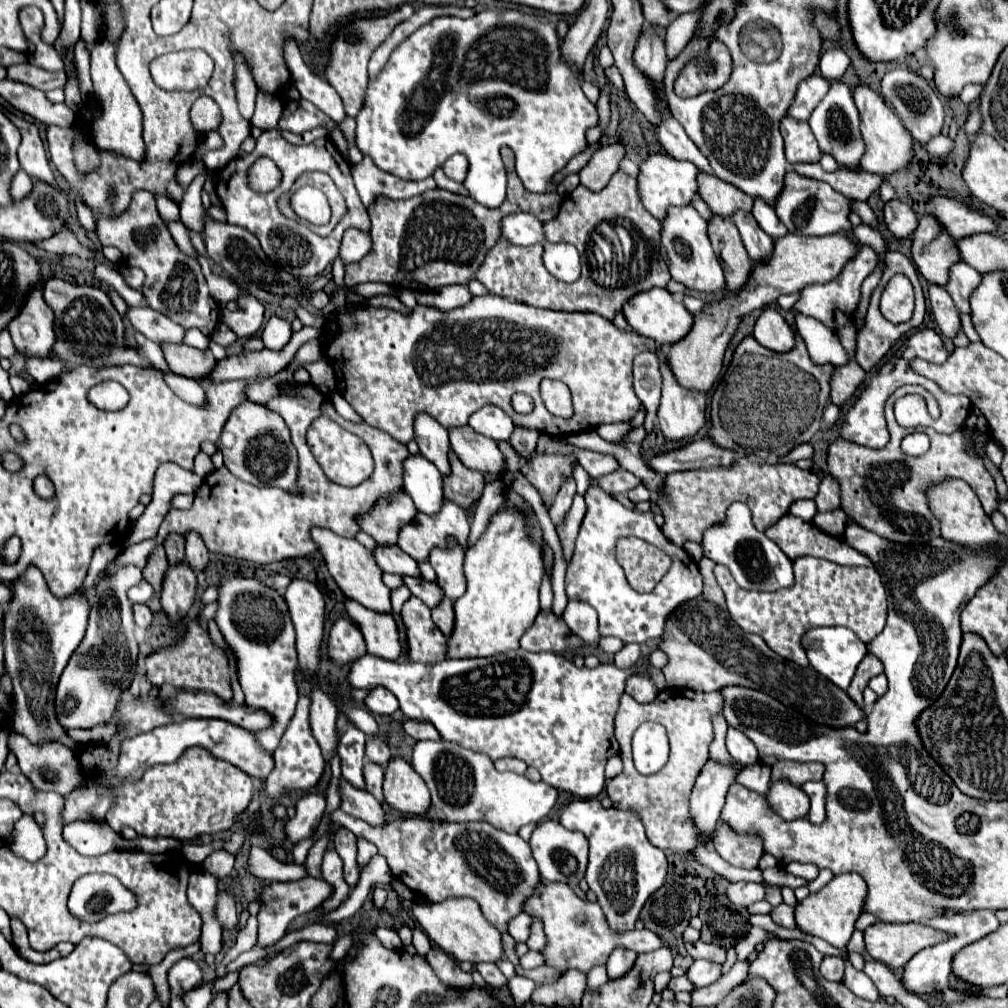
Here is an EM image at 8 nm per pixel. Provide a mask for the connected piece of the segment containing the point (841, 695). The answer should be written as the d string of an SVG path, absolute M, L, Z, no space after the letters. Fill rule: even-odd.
M707 557L699 561L705 583L703 593L679 605L671 613L671 619L667 619L667 631L663 631L663 639L659 641L659 649L667 655L667 665L661 669L667 685L693 691L719 691L725 685L743 685L779 699L783 705L797 709L817 723L841 727L861 721L865 717L863 709L859 709L845 691L823 679L815 669L781 659L759 635L743 633L725 607L725 597L717 585L713 567L715 563Z

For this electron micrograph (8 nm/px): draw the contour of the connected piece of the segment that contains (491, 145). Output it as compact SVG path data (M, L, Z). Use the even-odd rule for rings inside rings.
M487 9L471 19L437 17L405 39L379 77L369 81L365 107L357 115L357 147L363 155L373 157L383 171L413 181L429 177L453 153L463 153L469 161L467 179L463 181L469 197L485 207L499 207L505 189L499 149L507 145L515 153L517 173L525 189L547 193L551 191L551 175L587 149L585 131L597 125L595 105L583 95L579 79L559 55L555 29L537 15Z

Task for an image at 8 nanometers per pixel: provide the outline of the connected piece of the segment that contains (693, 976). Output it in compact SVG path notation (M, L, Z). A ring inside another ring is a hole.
M695 961L689 969L687 969L687 979L691 981L691 985L695 989L701 989L701 987L707 987L711 983L715 983L721 975L721 967L717 963L711 963L711 961Z

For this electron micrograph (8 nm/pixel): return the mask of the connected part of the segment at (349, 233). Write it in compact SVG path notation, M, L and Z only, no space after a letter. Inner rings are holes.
M347 229L343 235L343 245L339 255L343 257L345 263L353 263L363 259L371 251L371 235L369 231L359 231L359 229Z

